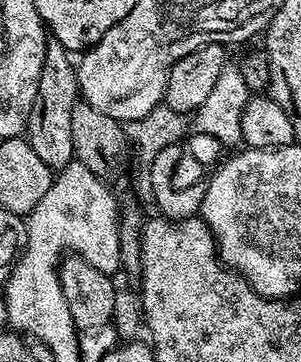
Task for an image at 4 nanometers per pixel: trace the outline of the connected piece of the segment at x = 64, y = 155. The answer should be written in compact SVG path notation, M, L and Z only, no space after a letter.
M49 39L46 58L42 62L42 74L38 78L38 94L30 110L26 139L30 146L34 146L38 158L42 158L42 162L54 170L65 168L76 155L74 134L70 134L70 118L77 102L76 64L73 57L64 49L62 42Z

